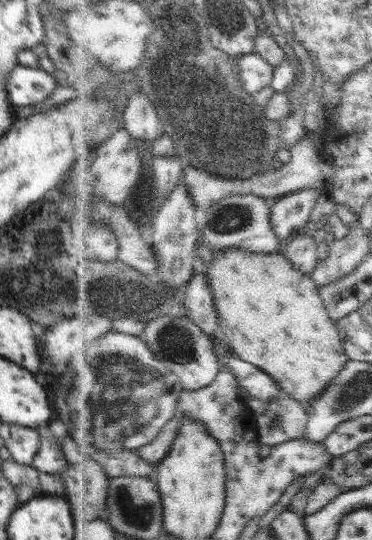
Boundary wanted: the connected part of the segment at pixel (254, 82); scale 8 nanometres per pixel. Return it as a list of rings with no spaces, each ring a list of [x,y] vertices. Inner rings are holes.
[[[259,52],[244,55],[239,60],[242,80],[249,93],[255,95],[265,87],[273,85],[276,67]]]

